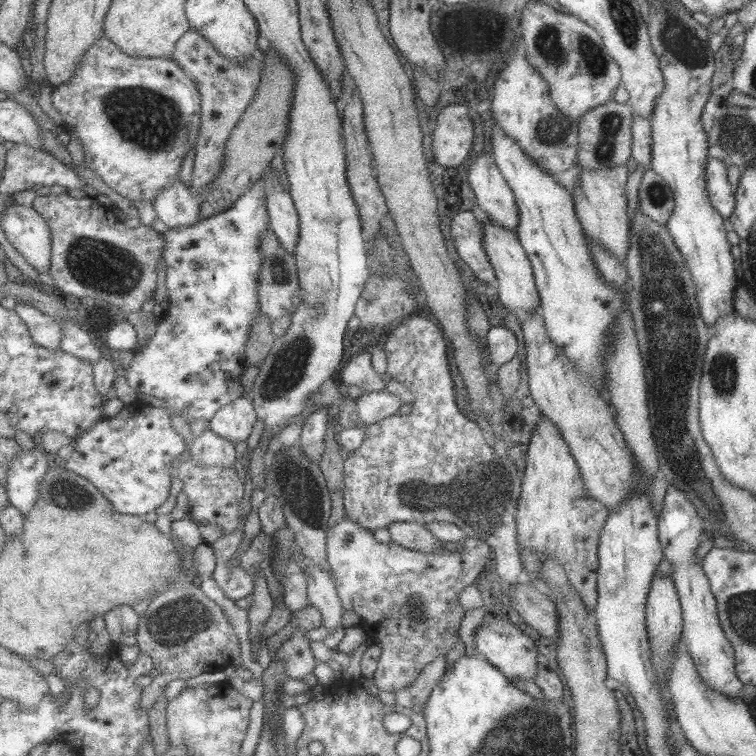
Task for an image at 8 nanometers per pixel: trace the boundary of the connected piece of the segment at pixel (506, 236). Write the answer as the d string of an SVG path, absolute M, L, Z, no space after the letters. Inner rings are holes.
M489 218L488 222L484 224L484 236L485 252L487 253L489 260L495 269L497 277L496 284L499 285L499 299L503 302L503 305L511 311L516 310L516 308L521 308L523 312L528 314L538 310L540 306L540 297L533 275L532 261L529 259L528 253L525 251L524 246L521 245L520 237L517 235L517 231L499 225L497 222L494 222Z

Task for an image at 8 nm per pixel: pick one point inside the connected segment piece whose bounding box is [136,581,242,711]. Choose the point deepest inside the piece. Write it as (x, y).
(186, 633)

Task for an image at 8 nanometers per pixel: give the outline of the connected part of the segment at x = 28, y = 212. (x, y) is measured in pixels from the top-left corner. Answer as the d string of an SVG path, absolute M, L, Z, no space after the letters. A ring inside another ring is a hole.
M15 203L3 213L2 222L16 248L40 273L52 272L53 230L35 207Z

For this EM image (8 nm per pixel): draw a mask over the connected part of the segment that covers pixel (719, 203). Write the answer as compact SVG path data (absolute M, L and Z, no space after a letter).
M709 157L706 163L706 178L712 206L726 220L734 210L735 194L728 181L727 166L717 158Z

